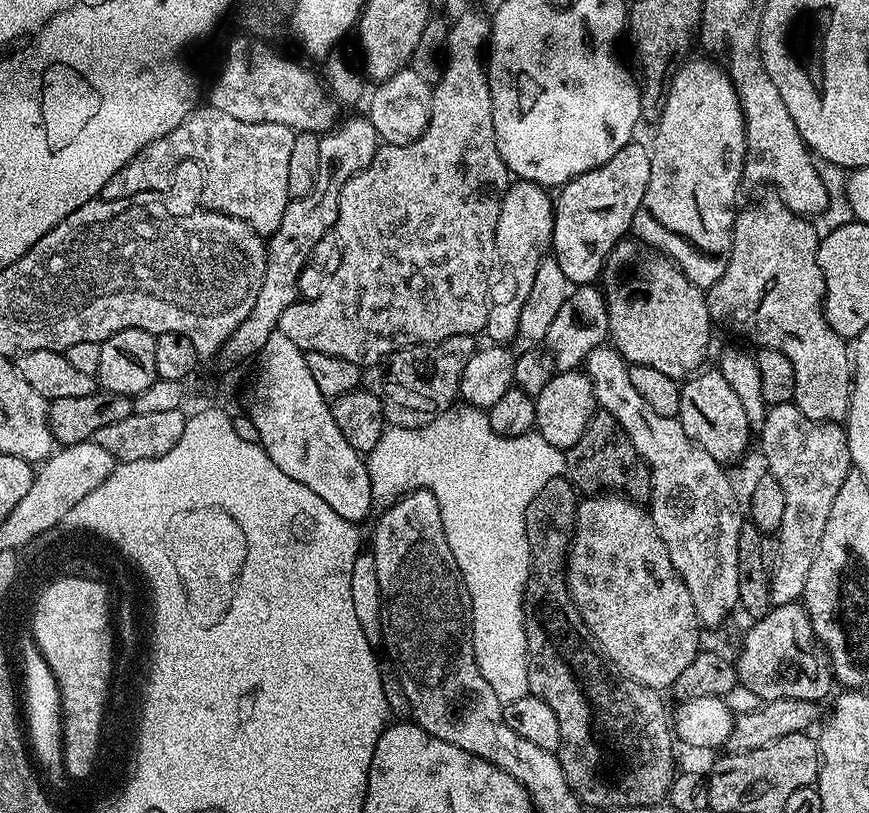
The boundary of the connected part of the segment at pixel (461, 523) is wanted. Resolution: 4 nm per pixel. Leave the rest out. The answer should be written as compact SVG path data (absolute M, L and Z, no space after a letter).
M453 406L447 412L441 412L432 420L421 423L419 426L388 426L384 433L378 438L372 451L367 453L366 463L368 465L370 486L372 487L373 501L387 506L394 500L400 499L408 492L415 492L418 488L425 488L432 492L434 498L438 498L438 510L442 514L442 526L446 534L446 542L450 542L450 550L454 554L454 562L458 562L458 570L466 578L470 578L470 595L472 597L472 614L470 617L470 631L472 633L472 647L476 649L476 661L478 670L482 670L482 678L490 682L490 690L494 690L496 697L504 704L514 702L518 698L529 695L528 691L528 647L526 646L526 630L524 629L524 587L530 574L532 559L530 558L530 542L526 538L526 506L530 506L530 498L550 482L550 478L565 475L566 456L561 449L550 446L546 438L533 430L521 436L499 436L490 426L487 411L475 406Z

